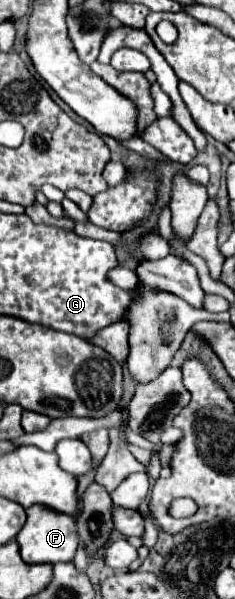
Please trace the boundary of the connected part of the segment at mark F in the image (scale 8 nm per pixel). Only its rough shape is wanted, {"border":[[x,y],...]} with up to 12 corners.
{"border":[[34,505],[18,533],[26,563],[72,561],[74,517]]}

